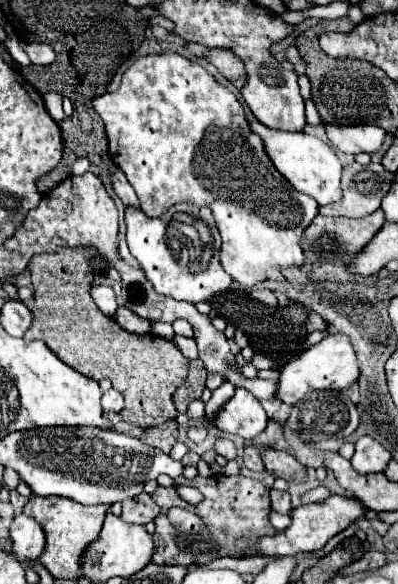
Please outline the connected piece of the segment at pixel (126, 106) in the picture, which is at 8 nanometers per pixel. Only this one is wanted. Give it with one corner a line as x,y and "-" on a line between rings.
177,52
141,56
123,74
119,90
95,98
93,108
105,124
113,164
123,170
141,200
141,210
149,218
157,218
181,202
209,206
223,240
221,264
243,286
269,280
269,270
303,268
305,254
299,242
303,230
317,216
319,204
311,196
297,192
277,172
265,152
263,140
249,128
245,110
235,94
217,82
201,64

